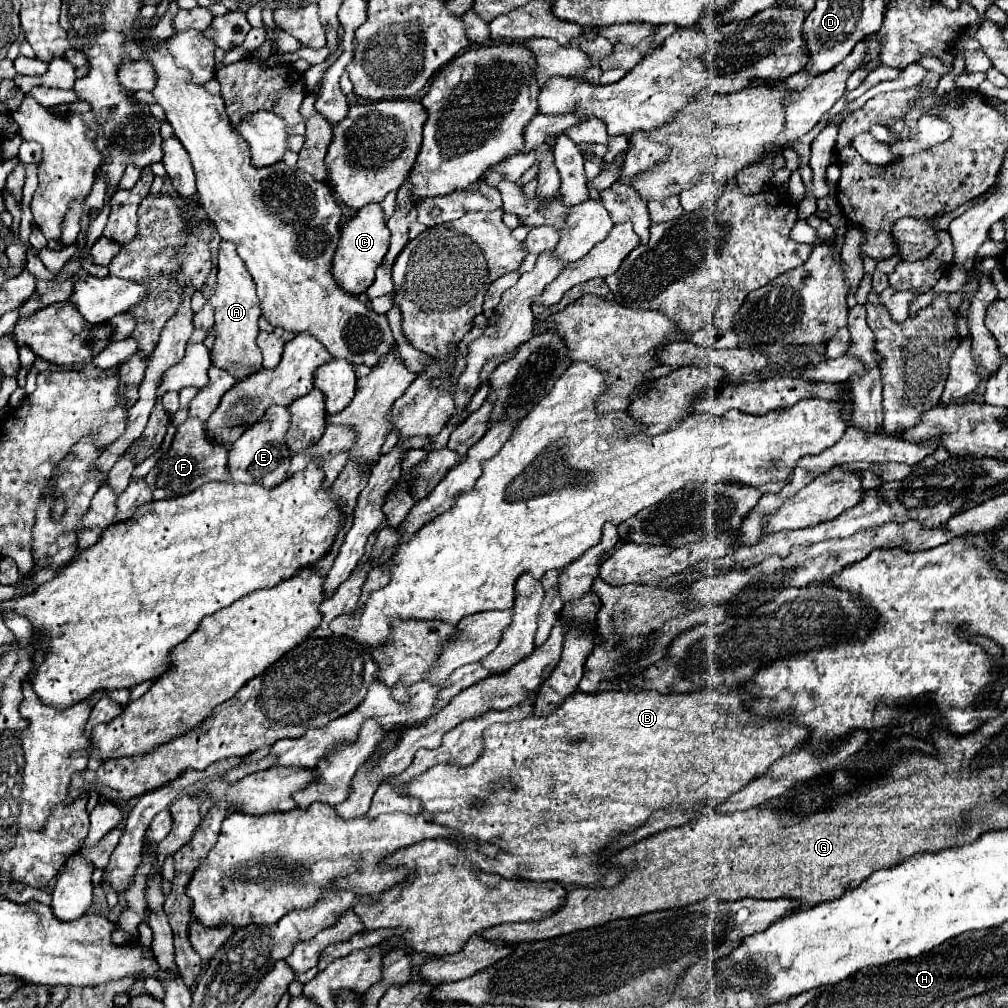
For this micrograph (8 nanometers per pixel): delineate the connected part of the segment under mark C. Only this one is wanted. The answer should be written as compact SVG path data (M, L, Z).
M370 203L362 207L356 213L356 217L342 227L340 243L332 265L332 277L340 281L340 289L348 289L348 293L356 293L356 295L366 293L366 289L374 283L374 273L388 251L388 239L390 239L390 231L384 223L384 213L378 203Z

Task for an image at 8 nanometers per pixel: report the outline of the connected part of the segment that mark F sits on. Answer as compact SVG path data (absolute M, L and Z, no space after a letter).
M190 417L182 425L178 425L172 449L160 457L156 467L146 475L146 481L148 487L152 489L154 499L172 499L176 495L192 493L194 489L198 489L208 481L230 481L226 461L228 461L228 449L224 445L210 441L206 437L204 423L196 417Z

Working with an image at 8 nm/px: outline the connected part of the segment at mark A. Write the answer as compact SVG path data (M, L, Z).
M228 241L220 243L220 255L218 255L218 275L216 275L216 291L208 299L208 303L214 309L214 349L212 349L212 365L228 371L238 381L248 379L254 371L260 371L262 367L262 353L256 345L258 337L258 319L260 319L260 307L256 297L254 281L240 257L236 257L236 247Z

